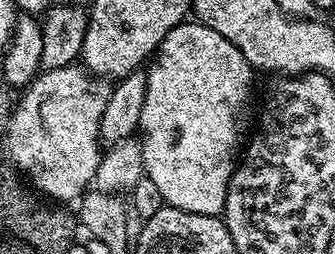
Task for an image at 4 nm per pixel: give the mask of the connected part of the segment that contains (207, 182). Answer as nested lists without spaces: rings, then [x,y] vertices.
[[[184,21],[165,33],[165,41],[161,41],[146,72],[145,105],[141,108],[139,122],[144,176],[161,189],[166,206],[185,209],[189,213],[222,216],[225,193],[241,151],[239,134],[247,123],[247,102],[251,99],[253,76],[249,61],[245,61],[241,49],[225,41],[221,33],[203,23]]]

